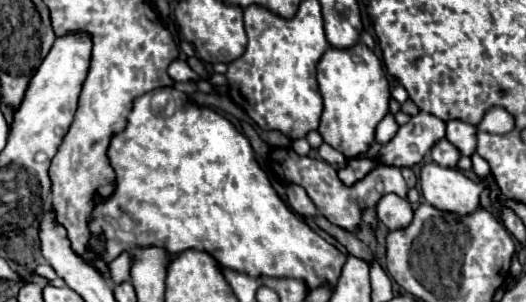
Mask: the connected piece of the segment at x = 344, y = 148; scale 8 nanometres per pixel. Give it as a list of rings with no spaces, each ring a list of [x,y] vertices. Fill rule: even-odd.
[[[363,43],[349,49],[327,49],[317,65],[317,83],[323,97],[319,133],[325,143],[345,157],[357,157],[373,143],[377,123],[389,113],[389,81],[379,57]]]

